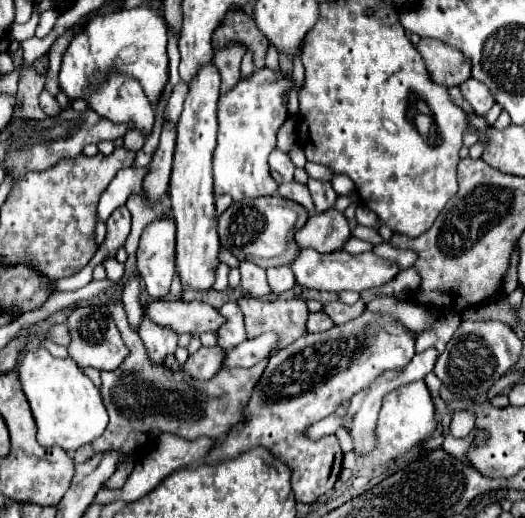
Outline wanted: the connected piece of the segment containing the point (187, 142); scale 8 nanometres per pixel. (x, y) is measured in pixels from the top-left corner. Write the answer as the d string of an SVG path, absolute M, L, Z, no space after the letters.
M209 61L205 67L199 67L197 75L193 77L189 85L189 93L185 99L183 113L177 123L177 149L173 159L173 173L169 183L169 201L173 219L177 223L177 273L181 277L181 283L185 287L193 287L197 291L211 289L215 281L215 269L219 265L219 237L217 237L217 217L215 217L215 199L213 199L213 175L211 175L211 161L213 161L213 149L217 143L217 99L219 99L219 81L221 75L213 67L213 61Z

